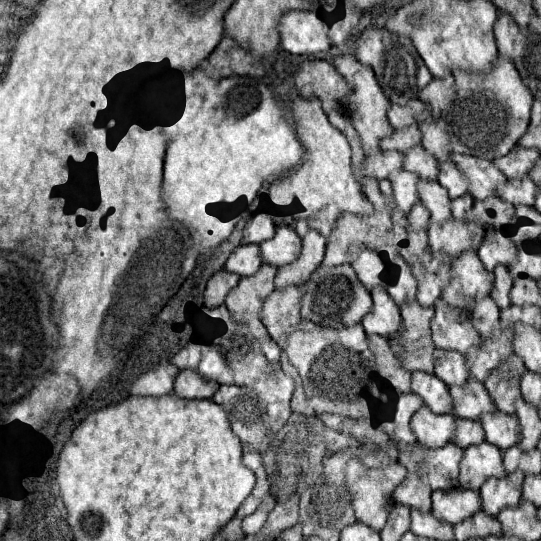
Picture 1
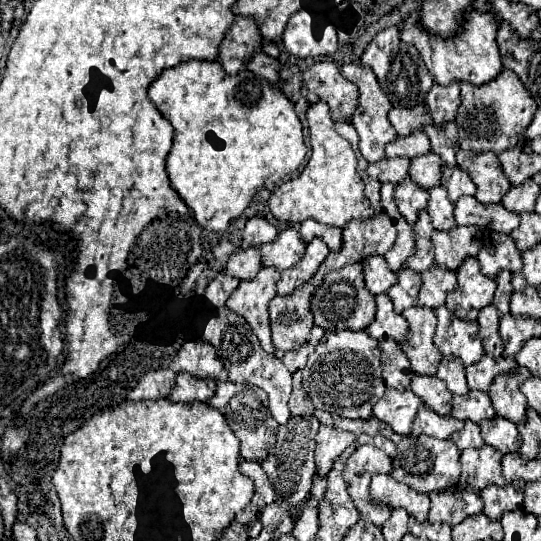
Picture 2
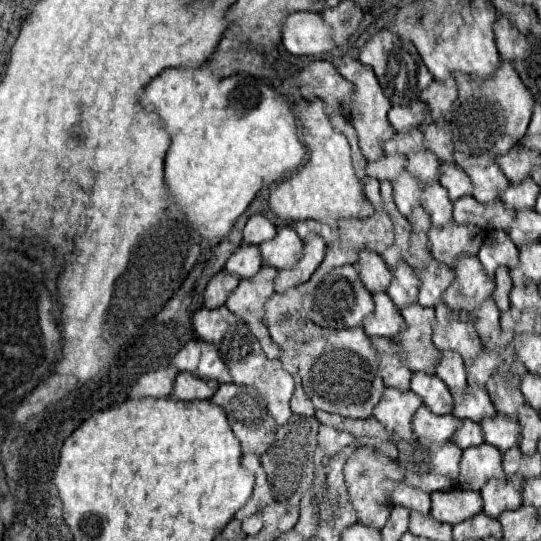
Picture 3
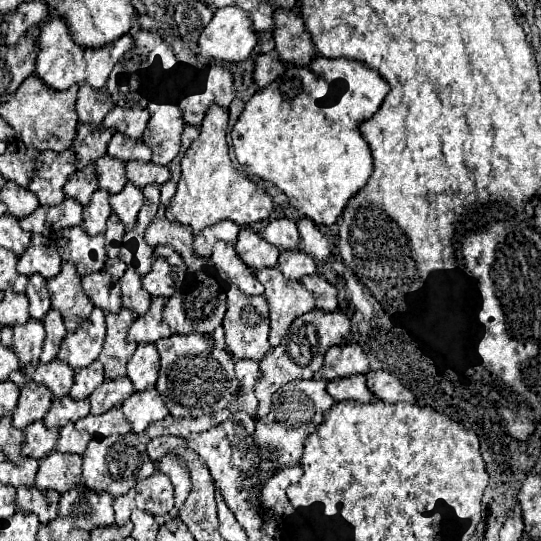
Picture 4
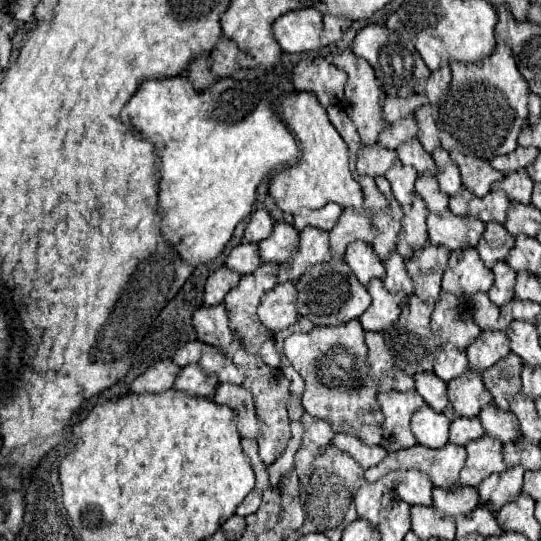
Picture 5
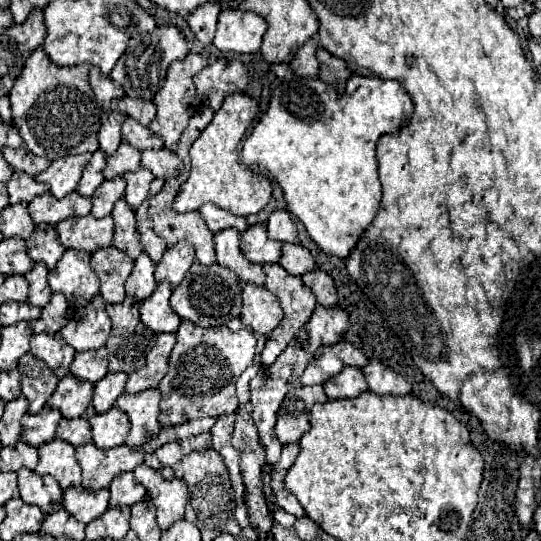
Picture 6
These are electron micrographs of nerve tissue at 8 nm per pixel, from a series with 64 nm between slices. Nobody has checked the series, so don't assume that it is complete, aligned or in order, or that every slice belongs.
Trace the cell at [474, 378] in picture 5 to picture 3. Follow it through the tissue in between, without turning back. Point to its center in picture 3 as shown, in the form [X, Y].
[473, 403]

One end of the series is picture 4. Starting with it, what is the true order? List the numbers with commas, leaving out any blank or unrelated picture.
4, 2, 3, 1, 6, 5

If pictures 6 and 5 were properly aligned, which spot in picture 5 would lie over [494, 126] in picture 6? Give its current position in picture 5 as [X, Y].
[46, 126]

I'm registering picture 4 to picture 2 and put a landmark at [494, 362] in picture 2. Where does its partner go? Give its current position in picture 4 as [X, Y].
[46, 362]

